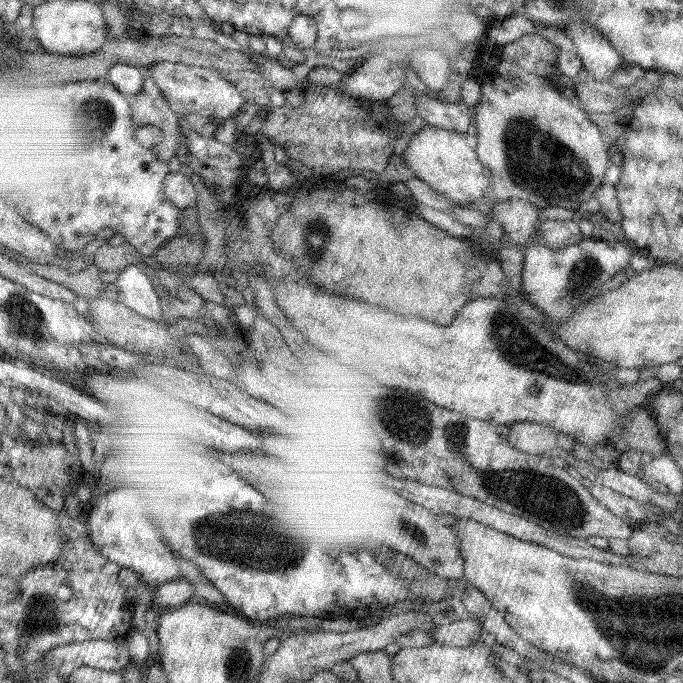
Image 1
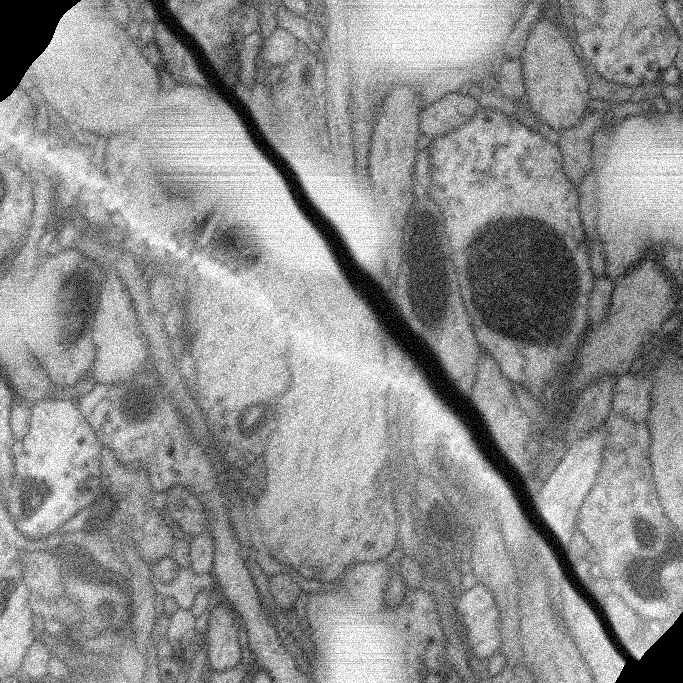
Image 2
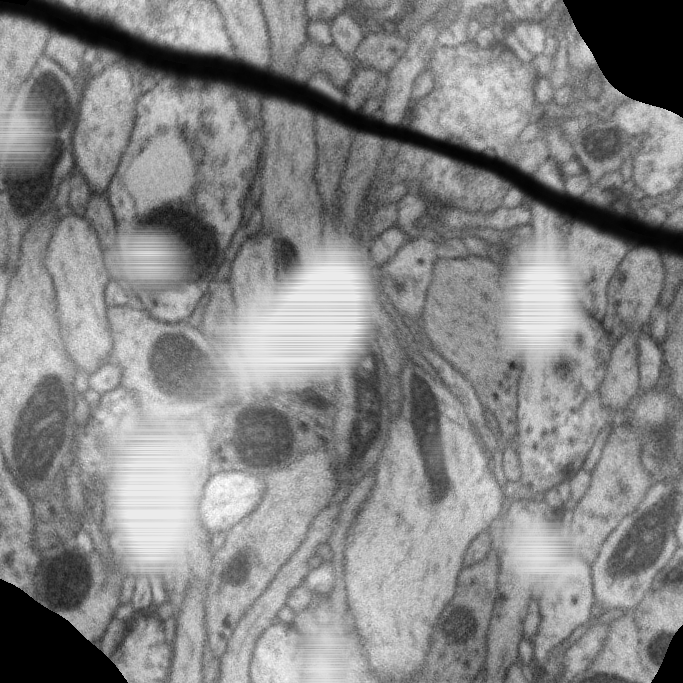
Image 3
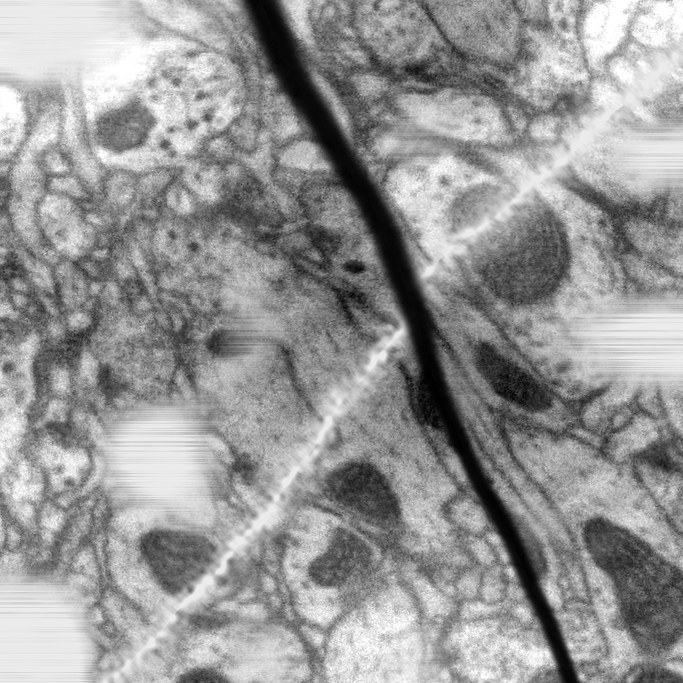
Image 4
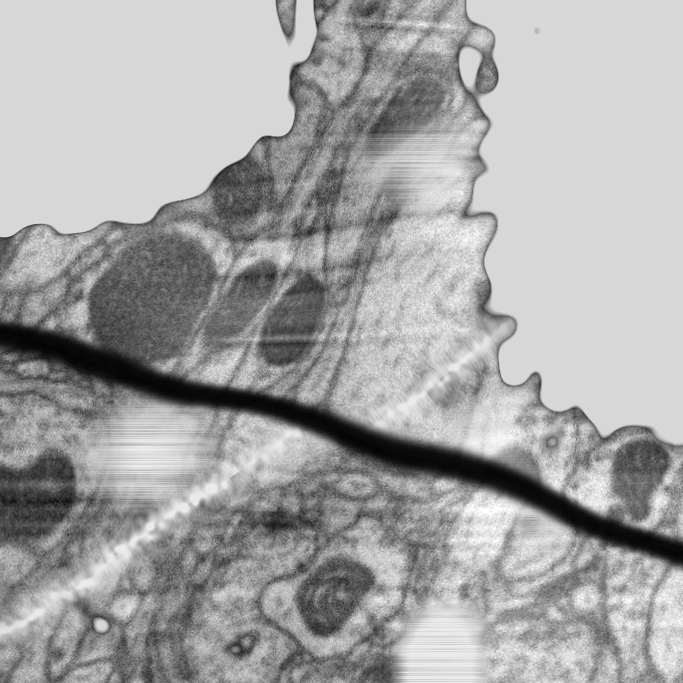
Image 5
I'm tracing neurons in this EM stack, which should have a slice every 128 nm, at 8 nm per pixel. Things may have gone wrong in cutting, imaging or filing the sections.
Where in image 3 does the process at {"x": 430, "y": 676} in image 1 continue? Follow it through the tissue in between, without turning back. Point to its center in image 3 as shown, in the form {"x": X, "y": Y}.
{"x": 105, "y": 126}

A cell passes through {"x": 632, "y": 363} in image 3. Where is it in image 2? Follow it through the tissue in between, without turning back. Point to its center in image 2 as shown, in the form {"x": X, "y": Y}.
{"x": 22, "y": 365}

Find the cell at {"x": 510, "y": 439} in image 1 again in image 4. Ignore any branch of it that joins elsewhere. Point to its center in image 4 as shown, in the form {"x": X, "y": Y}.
{"x": 469, "y": 517}

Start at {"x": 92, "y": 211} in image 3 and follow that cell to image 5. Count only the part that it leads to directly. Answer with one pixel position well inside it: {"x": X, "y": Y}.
{"x": 37, "y": 306}

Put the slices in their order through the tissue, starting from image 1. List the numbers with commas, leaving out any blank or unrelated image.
1, 4, 2, 5, 3

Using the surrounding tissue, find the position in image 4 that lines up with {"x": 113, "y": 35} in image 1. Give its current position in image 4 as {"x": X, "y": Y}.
{"x": 19, "y": 154}

